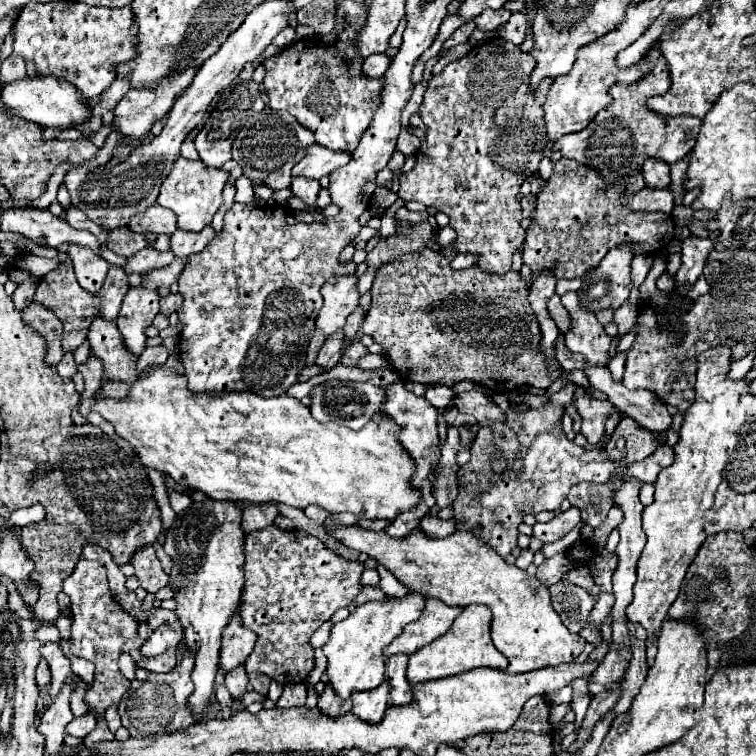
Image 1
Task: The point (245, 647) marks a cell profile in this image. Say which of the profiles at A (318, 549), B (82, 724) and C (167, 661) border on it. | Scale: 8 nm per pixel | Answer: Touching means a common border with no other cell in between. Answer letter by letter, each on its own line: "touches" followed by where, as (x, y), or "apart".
A: touches (252, 630)
B: apart
C: apart

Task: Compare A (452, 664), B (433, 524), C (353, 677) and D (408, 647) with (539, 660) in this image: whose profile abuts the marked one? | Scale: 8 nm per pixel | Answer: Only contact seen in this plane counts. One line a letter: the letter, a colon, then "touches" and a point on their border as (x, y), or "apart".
A: touches (490, 631)
B: touches (434, 537)
C: touches (419, 592)
D: touches (443, 602)

